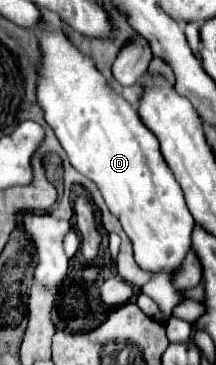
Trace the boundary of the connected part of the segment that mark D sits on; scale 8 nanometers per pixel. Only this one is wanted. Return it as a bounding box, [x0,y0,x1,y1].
[37,31,195,317]

